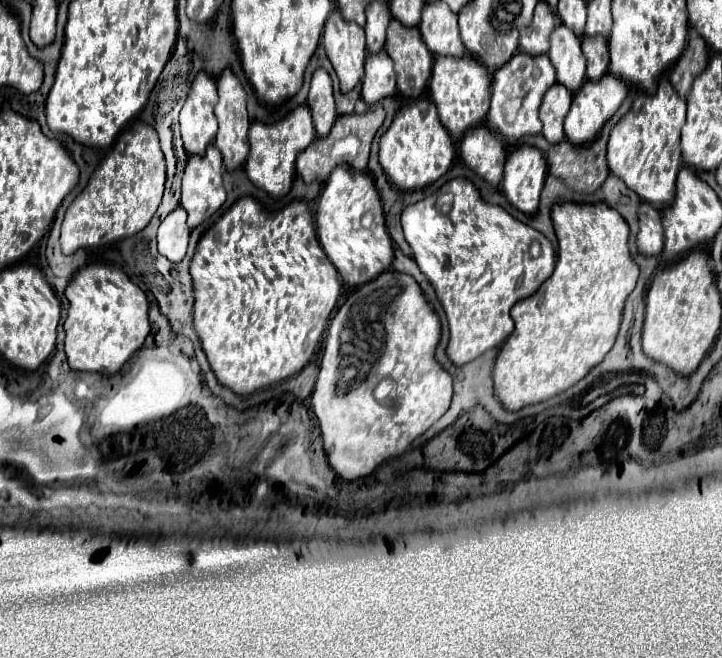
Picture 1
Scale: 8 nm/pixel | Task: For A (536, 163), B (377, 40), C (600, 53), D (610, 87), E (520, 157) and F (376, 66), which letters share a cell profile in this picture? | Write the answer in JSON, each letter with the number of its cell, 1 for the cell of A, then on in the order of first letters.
{"A":1,"B":2,"C":3,"D":4,"E":1,"F":5}

